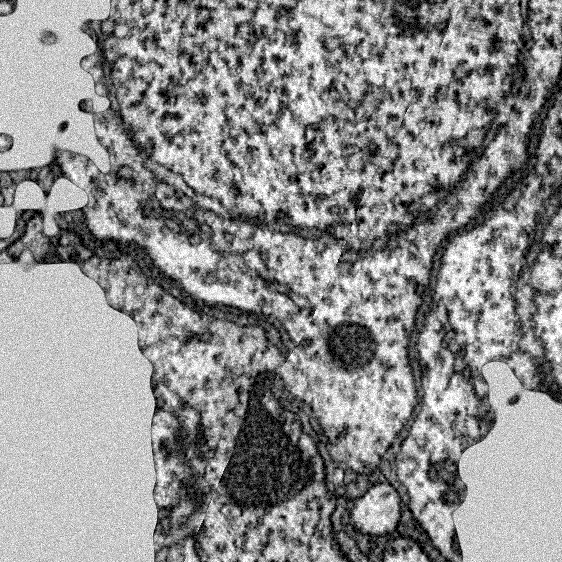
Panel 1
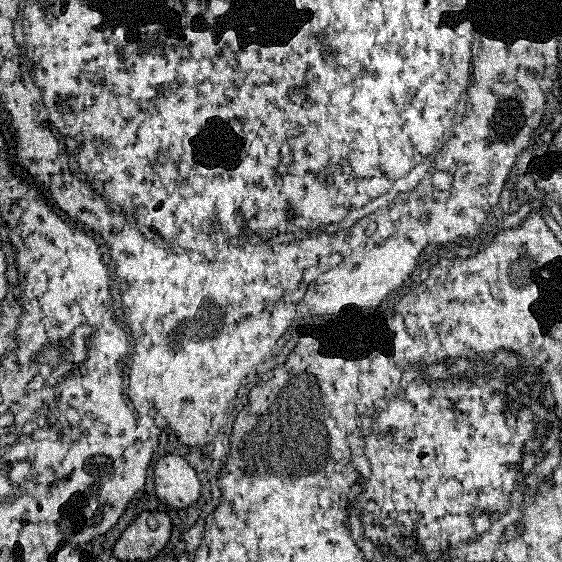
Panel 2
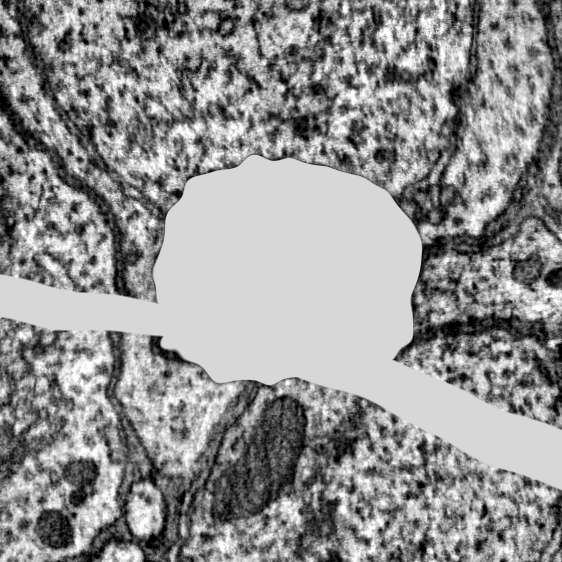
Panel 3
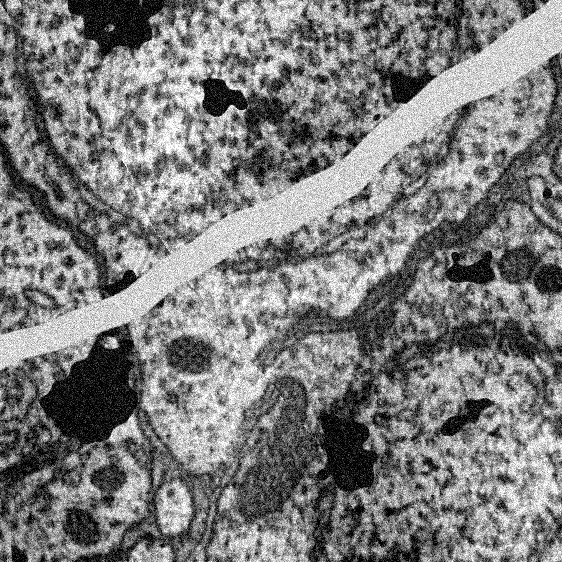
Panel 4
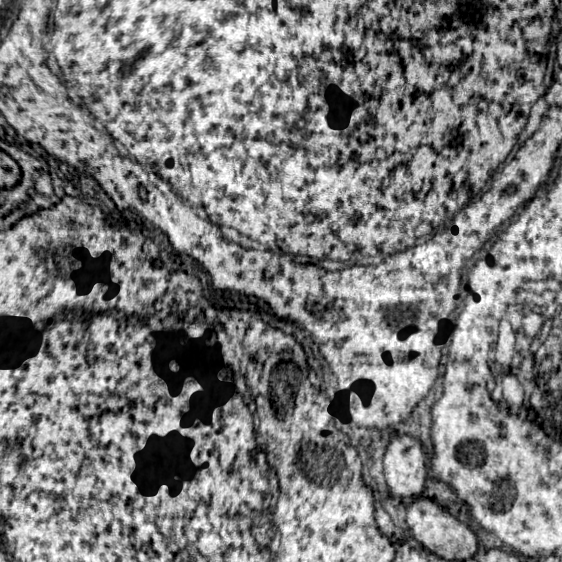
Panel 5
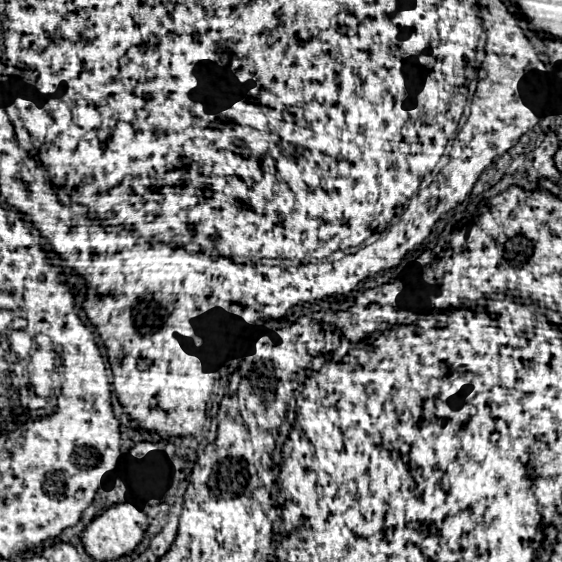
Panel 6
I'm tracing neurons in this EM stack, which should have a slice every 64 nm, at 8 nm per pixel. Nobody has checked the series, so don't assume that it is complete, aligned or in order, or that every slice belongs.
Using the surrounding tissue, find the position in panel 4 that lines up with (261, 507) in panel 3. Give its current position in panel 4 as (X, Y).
(287, 502)

